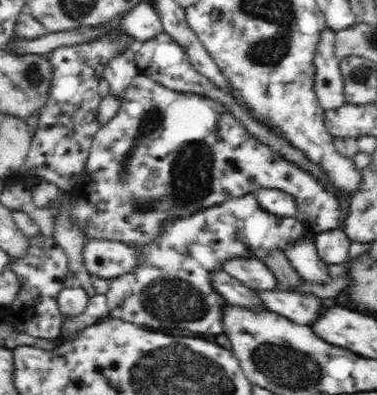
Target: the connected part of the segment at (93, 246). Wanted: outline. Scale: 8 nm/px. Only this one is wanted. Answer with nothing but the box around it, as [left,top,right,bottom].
[82,239,140,279]

